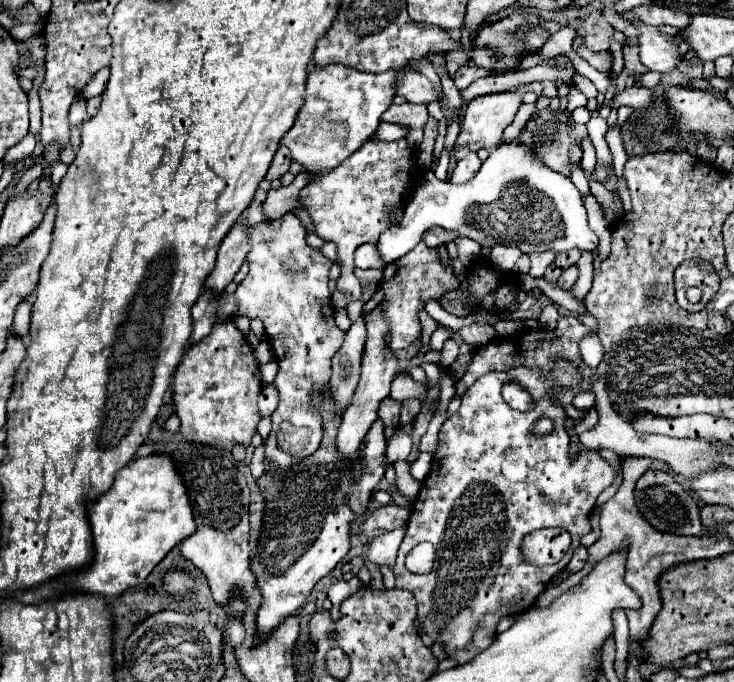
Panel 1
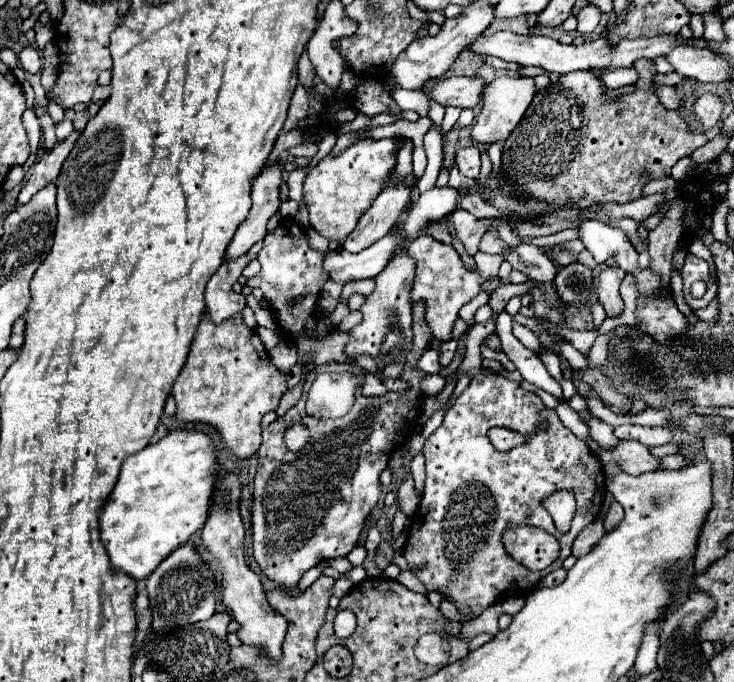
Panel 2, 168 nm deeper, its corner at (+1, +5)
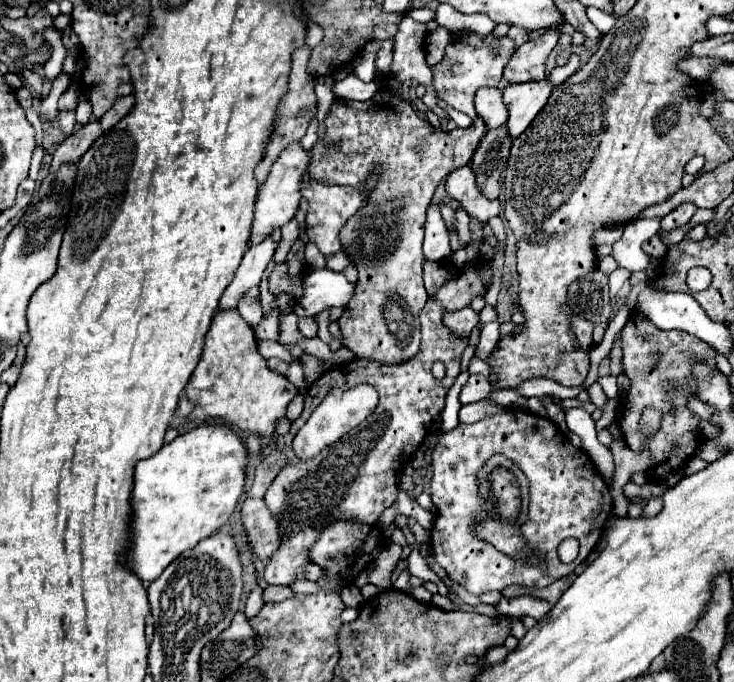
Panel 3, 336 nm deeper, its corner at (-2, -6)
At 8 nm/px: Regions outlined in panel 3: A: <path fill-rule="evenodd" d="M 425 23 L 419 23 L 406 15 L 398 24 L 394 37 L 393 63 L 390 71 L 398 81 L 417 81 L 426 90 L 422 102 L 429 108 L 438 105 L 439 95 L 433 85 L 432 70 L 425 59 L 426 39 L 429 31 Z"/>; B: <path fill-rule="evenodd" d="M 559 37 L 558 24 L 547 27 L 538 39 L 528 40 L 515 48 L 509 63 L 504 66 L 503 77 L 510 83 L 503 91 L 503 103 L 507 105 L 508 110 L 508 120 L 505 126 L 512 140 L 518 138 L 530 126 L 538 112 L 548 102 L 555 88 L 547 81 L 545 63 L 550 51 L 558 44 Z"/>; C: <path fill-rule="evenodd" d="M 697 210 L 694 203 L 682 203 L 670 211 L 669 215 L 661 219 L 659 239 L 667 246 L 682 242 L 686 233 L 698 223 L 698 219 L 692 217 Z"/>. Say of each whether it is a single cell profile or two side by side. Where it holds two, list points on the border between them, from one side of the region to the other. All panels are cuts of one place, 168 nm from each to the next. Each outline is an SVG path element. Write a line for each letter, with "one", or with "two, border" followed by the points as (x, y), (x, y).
A: one
B: two, border (546, 80), (528, 82), (510, 84)
C: two, border (692, 217), (683, 226), (660, 234)

